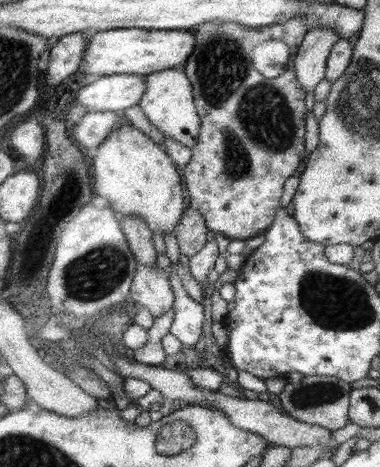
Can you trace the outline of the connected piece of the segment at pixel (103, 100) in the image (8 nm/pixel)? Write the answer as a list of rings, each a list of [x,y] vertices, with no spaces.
[[[137,75],[101,76],[88,80],[76,94],[75,102],[88,112],[113,111],[123,113],[128,107],[138,104],[146,88],[143,77]]]

